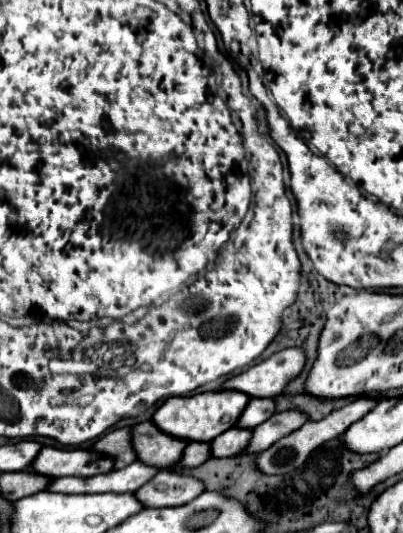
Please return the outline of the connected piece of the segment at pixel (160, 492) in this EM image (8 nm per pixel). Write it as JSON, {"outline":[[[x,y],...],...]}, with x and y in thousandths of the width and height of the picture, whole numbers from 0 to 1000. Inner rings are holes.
{"outline":[[[397,880],[372,906],[337,921],[337,932],[362,951],[442,951],[486,936],[501,921],[511,921],[506,902],[442,884]]]}

